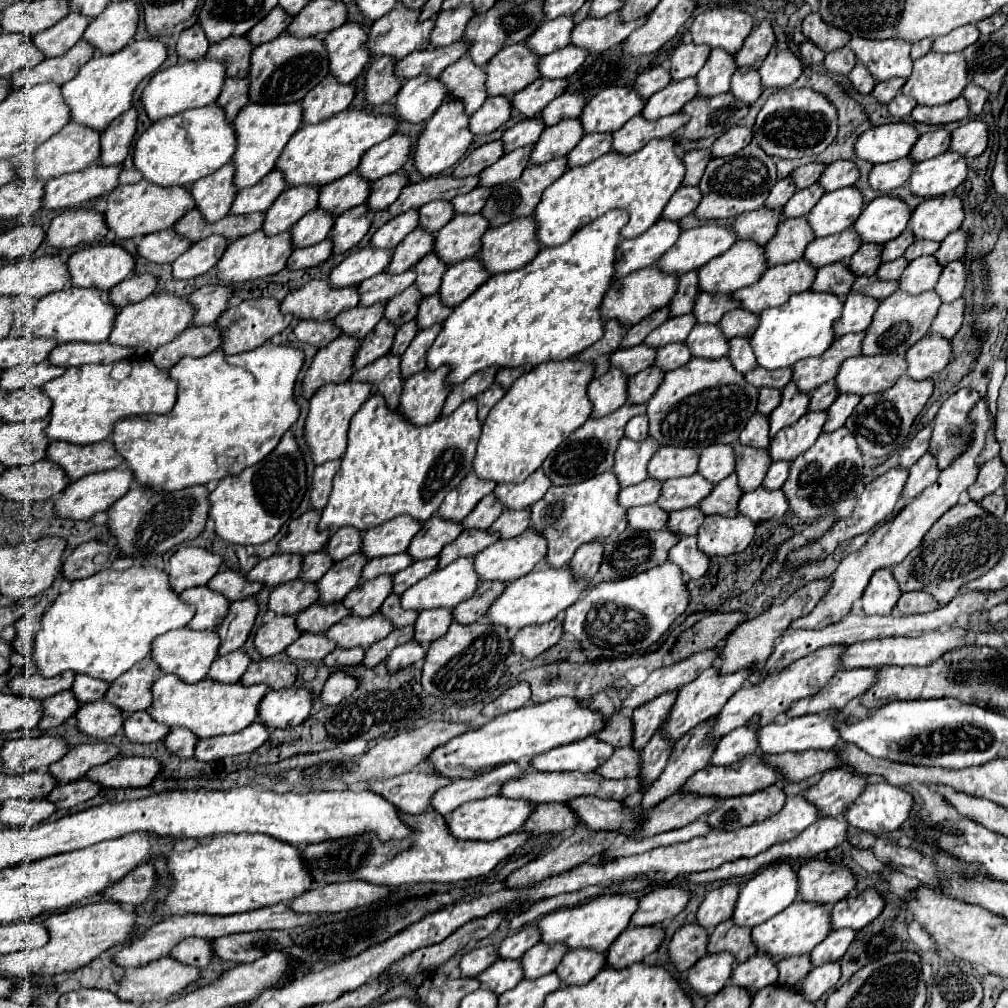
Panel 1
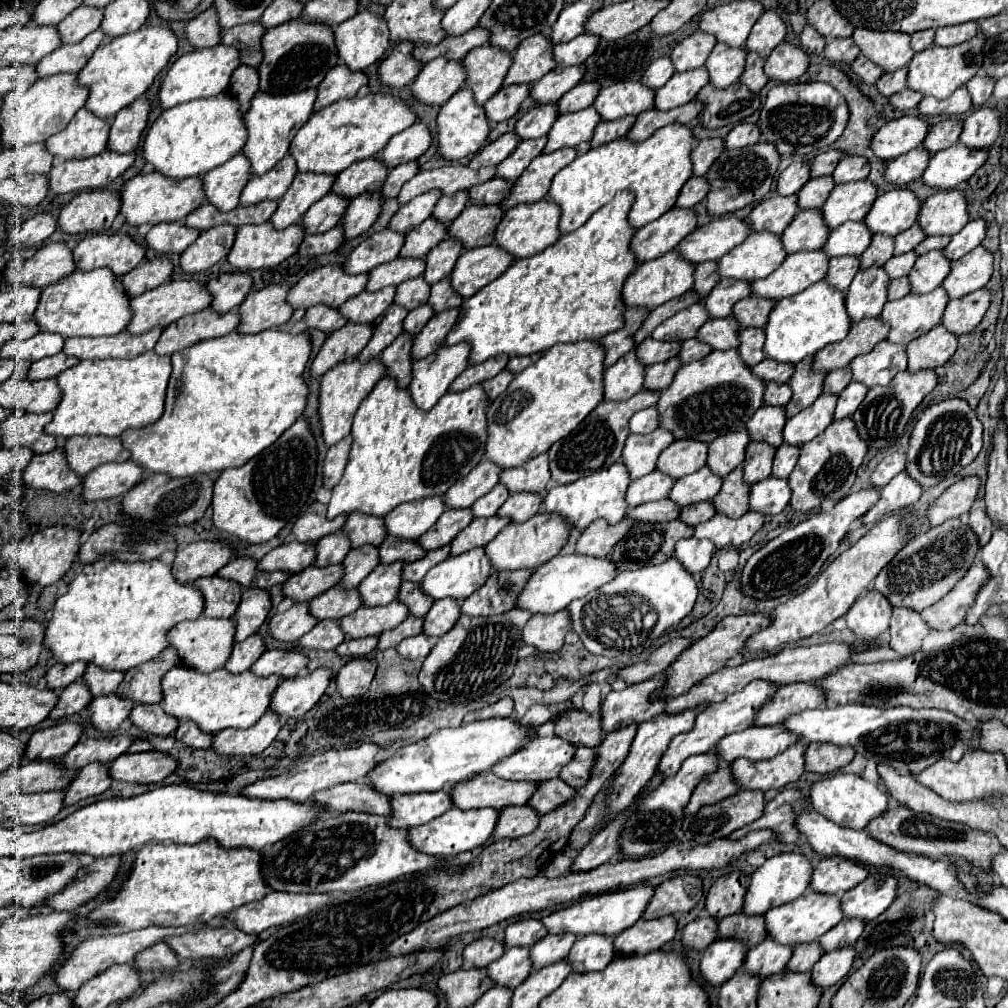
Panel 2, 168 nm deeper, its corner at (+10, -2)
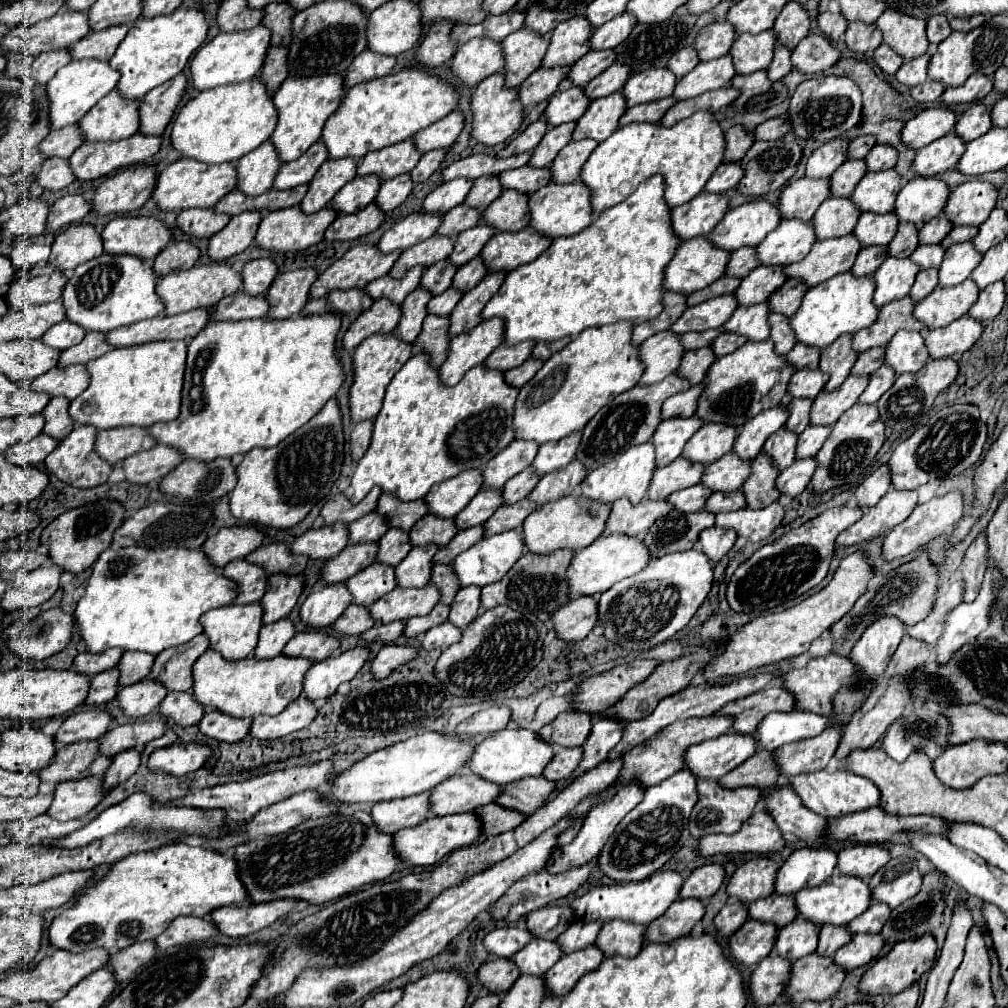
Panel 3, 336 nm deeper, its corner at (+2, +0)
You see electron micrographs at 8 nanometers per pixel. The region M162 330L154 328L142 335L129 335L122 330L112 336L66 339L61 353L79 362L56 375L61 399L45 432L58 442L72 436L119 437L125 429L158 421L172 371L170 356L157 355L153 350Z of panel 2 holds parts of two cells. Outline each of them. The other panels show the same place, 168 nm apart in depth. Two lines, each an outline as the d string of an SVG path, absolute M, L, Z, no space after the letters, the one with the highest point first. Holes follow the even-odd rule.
M154 328L142 335L129 335L122 330L112 336L70 337L65 340L61 353L78 360L134 359L153 350L162 330Z
M154 350L146 351L134 359L79 360L78 364L56 375L61 399L53 411L53 418L45 427L45 432L62 442L72 436L119 437L125 429L151 425L158 421L164 411L165 393L171 371L170 356L157 355Z

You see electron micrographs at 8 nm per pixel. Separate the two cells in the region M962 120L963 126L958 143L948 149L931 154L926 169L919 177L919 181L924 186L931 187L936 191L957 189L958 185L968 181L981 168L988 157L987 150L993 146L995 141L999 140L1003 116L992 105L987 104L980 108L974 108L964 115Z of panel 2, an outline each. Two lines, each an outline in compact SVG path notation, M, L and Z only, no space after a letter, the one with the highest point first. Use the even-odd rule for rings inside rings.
M992 105L974 108L964 115L962 120L963 126L958 143L969 149L989 149L999 140L1003 116Z
M956 143L948 149L933 153L919 181L934 190L953 190L968 181L988 157L988 149L969 149Z

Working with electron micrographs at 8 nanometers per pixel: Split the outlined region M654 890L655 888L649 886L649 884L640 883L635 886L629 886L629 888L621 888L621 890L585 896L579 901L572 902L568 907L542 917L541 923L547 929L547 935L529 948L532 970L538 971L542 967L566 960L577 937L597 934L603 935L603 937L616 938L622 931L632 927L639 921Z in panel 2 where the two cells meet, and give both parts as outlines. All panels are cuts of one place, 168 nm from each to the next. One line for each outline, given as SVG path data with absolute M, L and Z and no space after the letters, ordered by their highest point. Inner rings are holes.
M640 883L629 888L610 891L594 896L585 896L581 900L572 902L568 907L554 911L542 917L541 923L547 929L547 934L572 933L583 937L591 934L616 938L622 931L635 925L646 910L655 888L647 883Z
M572 933L547 934L537 944L529 948L529 958L533 971L550 966L566 957L577 940Z

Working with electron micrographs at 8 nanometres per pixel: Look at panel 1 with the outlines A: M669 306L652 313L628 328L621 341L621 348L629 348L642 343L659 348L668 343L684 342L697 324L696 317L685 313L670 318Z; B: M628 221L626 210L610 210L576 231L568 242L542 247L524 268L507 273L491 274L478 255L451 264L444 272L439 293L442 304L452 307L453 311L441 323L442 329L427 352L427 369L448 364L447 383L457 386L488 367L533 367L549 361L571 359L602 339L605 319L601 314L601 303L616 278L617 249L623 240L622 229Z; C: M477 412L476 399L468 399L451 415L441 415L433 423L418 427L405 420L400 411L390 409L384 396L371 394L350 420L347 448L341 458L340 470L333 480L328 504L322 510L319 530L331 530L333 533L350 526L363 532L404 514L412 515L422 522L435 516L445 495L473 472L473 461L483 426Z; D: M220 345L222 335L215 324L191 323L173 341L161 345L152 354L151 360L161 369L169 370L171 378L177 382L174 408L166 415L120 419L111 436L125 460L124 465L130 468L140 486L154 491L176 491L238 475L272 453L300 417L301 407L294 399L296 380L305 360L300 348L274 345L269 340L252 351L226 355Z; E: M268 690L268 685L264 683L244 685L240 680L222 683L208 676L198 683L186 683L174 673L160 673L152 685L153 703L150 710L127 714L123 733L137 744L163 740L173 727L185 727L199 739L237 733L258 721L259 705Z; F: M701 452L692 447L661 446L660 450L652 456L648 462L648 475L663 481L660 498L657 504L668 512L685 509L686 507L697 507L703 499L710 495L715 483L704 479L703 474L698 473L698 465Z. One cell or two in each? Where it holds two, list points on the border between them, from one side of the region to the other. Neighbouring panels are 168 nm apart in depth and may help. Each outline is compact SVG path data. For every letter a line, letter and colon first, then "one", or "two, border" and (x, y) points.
A: two, border (669, 318), (652, 330), (643, 342)
B: two, border (491, 274), (464, 300), (452, 307)
C: one
D: two, border (219, 348), (203, 356), (183, 356), (169, 370)
E: two, border (149, 710), (149, 714), (157, 722), (164, 722), (170, 728)
F: two, border (697, 472), (686, 476), (667, 478), (663, 481)

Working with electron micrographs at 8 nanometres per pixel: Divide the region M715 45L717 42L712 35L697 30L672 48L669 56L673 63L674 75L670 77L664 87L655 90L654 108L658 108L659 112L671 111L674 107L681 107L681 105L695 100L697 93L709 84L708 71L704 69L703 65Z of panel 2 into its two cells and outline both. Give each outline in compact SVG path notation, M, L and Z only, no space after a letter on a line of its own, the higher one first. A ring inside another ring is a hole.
M695 31L672 48L670 59L674 72L682 73L691 69L699 69L717 45L716 39L702 31Z
M704 66L682 73L674 72L664 87L655 90L654 108L659 112L671 111L695 100L697 93L709 84L709 76Z

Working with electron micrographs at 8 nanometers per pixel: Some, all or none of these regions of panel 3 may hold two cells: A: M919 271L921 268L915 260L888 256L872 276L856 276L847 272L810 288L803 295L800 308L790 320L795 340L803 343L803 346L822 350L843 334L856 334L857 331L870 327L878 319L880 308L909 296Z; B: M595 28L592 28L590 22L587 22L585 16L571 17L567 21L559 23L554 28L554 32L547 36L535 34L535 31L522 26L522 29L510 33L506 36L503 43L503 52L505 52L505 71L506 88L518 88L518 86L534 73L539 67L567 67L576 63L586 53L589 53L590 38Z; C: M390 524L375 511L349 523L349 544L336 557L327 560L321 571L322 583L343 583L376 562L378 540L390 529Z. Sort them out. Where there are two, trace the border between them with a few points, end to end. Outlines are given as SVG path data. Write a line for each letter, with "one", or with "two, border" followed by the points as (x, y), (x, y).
A: two, border (871, 276), (874, 281), (872, 300), (879, 308)
B: two, border (548, 35), (549, 44), (546, 47), (541, 65)
C: two, border (376, 542), (366, 541), (349, 544)

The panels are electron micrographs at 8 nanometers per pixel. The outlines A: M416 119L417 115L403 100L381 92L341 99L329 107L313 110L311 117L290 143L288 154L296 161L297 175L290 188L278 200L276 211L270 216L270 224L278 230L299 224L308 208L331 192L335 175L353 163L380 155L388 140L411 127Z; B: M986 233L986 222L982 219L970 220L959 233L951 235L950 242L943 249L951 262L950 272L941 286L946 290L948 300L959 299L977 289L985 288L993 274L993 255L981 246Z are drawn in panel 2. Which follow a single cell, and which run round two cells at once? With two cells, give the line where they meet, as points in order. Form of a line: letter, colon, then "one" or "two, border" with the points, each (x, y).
A: two, border (297, 172), (318, 172), (334, 176)
B: two, border (980, 246), (975, 246), (951, 262)

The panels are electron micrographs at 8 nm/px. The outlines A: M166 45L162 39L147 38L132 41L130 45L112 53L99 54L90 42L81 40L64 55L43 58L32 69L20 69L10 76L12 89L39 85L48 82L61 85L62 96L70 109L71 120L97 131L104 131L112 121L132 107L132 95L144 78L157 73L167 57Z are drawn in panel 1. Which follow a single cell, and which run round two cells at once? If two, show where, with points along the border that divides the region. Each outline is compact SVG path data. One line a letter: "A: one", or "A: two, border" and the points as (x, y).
A: two, border (97, 53), (78, 70), (61, 86)

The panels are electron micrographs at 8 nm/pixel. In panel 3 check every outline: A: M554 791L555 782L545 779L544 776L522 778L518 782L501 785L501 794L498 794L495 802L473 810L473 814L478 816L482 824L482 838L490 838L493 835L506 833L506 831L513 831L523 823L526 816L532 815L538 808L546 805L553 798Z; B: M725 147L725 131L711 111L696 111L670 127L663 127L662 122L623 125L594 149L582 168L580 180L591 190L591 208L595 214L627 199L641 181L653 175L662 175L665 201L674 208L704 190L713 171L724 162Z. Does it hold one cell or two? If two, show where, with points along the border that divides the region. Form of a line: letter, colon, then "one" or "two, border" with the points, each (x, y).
A: two, border (494, 802), (511, 809), (527, 815)
B: one

